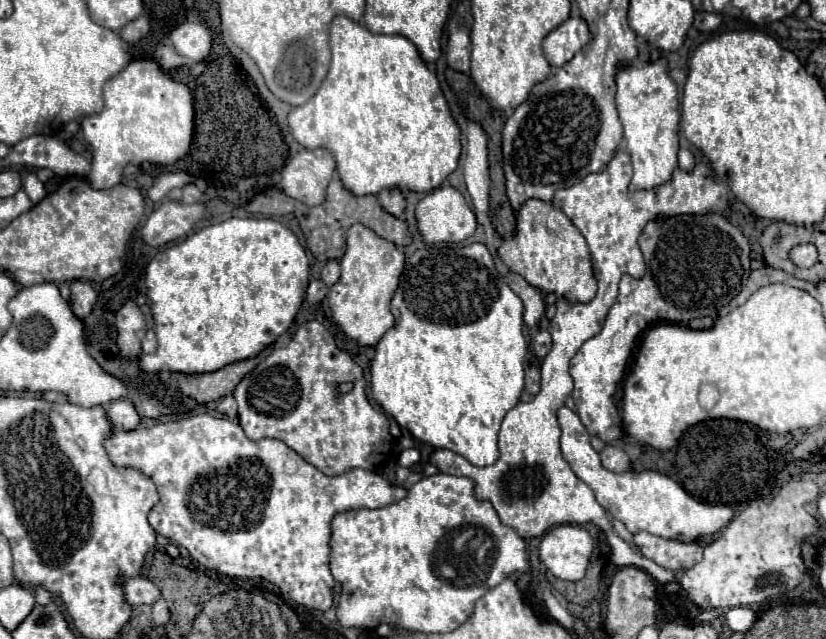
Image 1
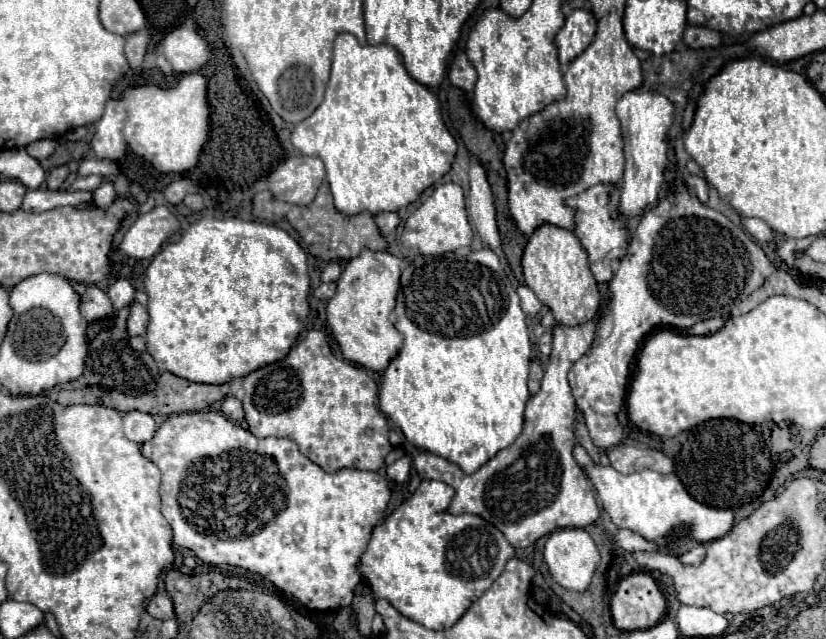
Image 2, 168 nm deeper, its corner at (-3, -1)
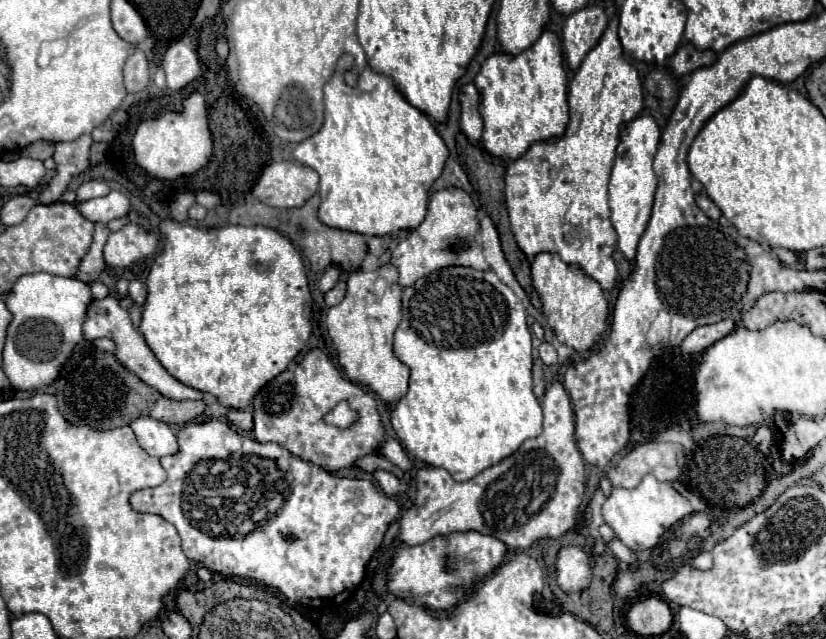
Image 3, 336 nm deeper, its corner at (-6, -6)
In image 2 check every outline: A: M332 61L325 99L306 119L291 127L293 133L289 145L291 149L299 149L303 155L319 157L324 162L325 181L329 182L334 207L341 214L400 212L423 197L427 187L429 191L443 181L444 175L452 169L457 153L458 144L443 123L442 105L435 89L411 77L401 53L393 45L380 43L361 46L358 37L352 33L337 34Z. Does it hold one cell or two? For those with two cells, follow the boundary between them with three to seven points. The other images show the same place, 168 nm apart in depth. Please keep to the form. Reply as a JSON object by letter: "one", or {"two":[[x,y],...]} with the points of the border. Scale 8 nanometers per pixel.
{"A":"one"}

